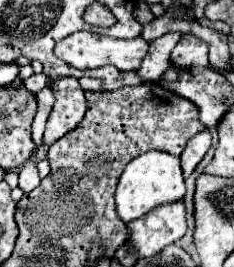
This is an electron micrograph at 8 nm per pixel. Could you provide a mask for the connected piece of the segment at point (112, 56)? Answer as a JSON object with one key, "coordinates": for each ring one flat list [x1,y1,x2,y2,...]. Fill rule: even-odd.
{"coordinates":[[76,32,64,40,60,40,54,48,54,54,68,62,74,68,86,70,86,68,98,68,107,64,113,64,118,70,138,70,143,58,146,56,148,43,141,36,131,40,108,38,98,36,92,32]]}

